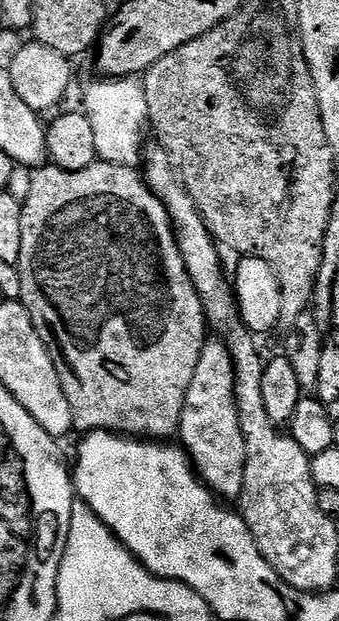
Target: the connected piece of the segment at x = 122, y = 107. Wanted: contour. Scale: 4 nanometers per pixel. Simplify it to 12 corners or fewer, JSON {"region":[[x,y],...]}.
{"region":[[134,77],[87,89],[98,159],[137,168],[148,101]]}

